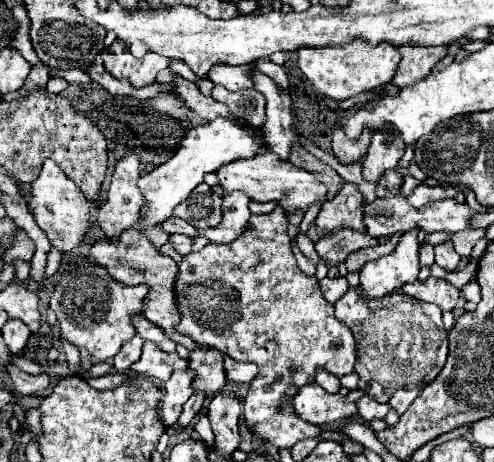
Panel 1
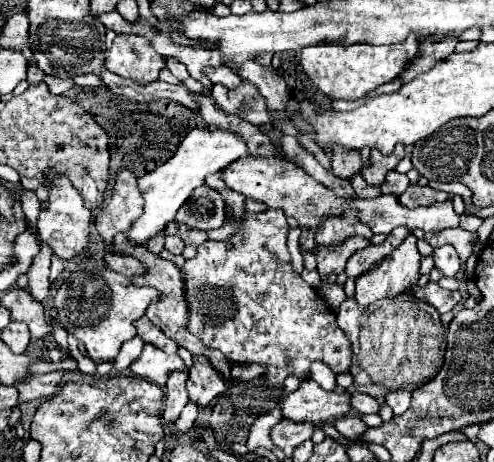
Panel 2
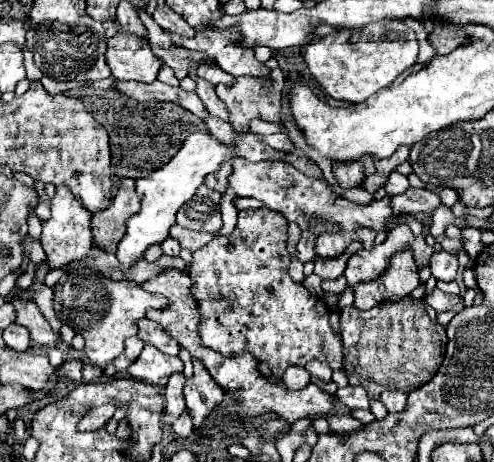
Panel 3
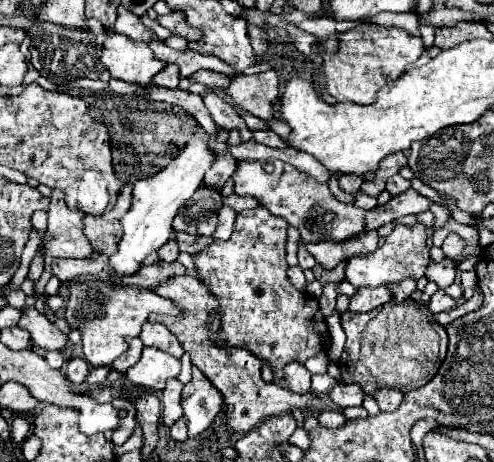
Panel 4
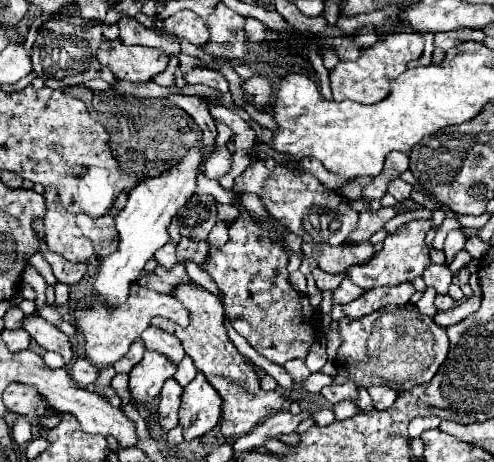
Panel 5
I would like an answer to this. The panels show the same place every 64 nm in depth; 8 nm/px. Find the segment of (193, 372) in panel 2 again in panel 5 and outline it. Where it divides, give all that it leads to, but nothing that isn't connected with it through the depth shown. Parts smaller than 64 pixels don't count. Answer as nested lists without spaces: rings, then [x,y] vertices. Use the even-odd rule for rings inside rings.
[[[202,372],[184,386],[180,404],[180,424],[184,426],[184,440],[198,438],[212,430],[220,418],[222,400],[218,392],[208,384]]]

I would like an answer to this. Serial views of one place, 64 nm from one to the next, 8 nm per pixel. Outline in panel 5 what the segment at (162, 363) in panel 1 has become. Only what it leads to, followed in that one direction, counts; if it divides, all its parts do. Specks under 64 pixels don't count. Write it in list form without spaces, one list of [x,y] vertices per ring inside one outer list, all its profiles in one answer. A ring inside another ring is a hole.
[[[146,350],[144,358],[130,370],[130,392],[134,400],[150,402],[154,396],[160,394],[160,388],[168,378],[174,376],[178,370],[172,360],[166,356],[160,356],[160,352]]]

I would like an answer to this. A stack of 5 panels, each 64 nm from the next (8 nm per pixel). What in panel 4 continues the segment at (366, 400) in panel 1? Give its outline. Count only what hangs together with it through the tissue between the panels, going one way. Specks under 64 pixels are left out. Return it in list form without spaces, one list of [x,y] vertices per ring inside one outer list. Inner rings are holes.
[[[336,384],[330,392],[330,398],[342,406],[342,408],[348,408],[348,406],[362,406],[364,402],[364,390],[358,386],[358,384]]]

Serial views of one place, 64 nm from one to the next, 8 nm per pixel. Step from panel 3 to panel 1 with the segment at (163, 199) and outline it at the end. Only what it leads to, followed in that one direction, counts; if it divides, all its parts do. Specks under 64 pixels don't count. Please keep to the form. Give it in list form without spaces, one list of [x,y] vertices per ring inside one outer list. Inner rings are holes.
[[[218,116],[212,122],[194,126],[188,130],[186,138],[182,140],[178,152],[164,164],[156,166],[152,172],[144,174],[138,180],[138,186],[142,190],[142,194],[148,200],[148,214],[144,218],[146,224],[142,224],[142,228],[158,224],[166,218],[172,216],[172,210],[176,204],[180,204],[182,200],[188,198],[188,194],[200,184],[204,182],[204,174],[206,172],[216,172],[220,166],[234,162],[234,160],[242,160],[242,158],[252,158],[256,154],[264,152],[264,138],[260,128],[254,126],[246,126],[240,124],[238,120],[230,120],[224,116]]]

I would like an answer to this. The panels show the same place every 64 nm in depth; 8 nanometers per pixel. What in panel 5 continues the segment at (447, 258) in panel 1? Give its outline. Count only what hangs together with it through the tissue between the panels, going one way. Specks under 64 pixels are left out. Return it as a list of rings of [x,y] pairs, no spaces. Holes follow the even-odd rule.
[[[430,264],[424,274],[422,274],[426,286],[434,286],[438,294],[446,294],[448,292],[448,286],[452,284],[452,270],[448,264]]]

